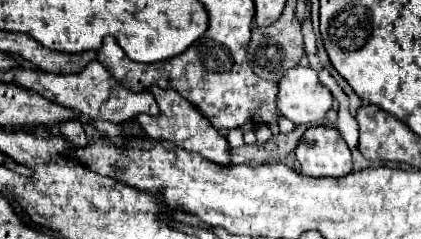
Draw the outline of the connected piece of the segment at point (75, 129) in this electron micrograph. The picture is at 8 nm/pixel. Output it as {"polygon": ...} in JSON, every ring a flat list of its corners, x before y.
{"polygon":[[66,120,66,122,56,124,56,126,60,128,62,136,64,136,70,144,74,144,74,146,84,146,84,144,88,142,88,136,86,136,86,132,82,130,82,122,80,122,80,120]]}

